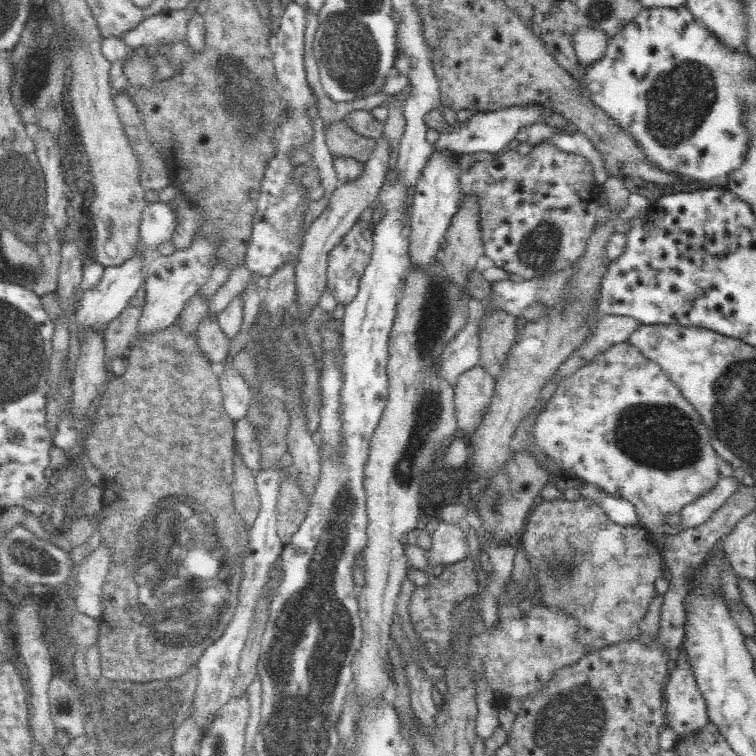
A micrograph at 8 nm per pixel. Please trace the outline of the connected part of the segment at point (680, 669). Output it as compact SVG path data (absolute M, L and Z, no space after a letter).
M684 648L679 652L677 663L667 677L664 701L666 725L676 731L680 741L708 725L708 707L697 687Z

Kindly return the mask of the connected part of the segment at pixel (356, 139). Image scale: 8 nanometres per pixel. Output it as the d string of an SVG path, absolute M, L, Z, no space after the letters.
M342 120L332 122L324 132L333 157L350 157L365 163L376 144L375 139L358 134Z

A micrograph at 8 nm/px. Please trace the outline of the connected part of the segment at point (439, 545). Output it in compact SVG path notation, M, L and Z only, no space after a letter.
M439 521L431 534L432 546L427 550L427 559L431 567L454 564L469 555L466 531L461 525Z

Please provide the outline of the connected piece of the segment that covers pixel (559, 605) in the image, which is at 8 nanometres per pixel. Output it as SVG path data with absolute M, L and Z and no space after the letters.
M580 496L579 500L568 501L563 497L538 500L522 534L522 542L533 574L531 581L534 577L538 590L541 589L539 602L546 607L566 610L568 615L578 619L576 637L584 649L594 651L620 641L632 641L638 636L638 624L644 620L650 601L657 595L654 582L662 576L662 557L653 533L644 526L626 527L614 523L591 499Z

